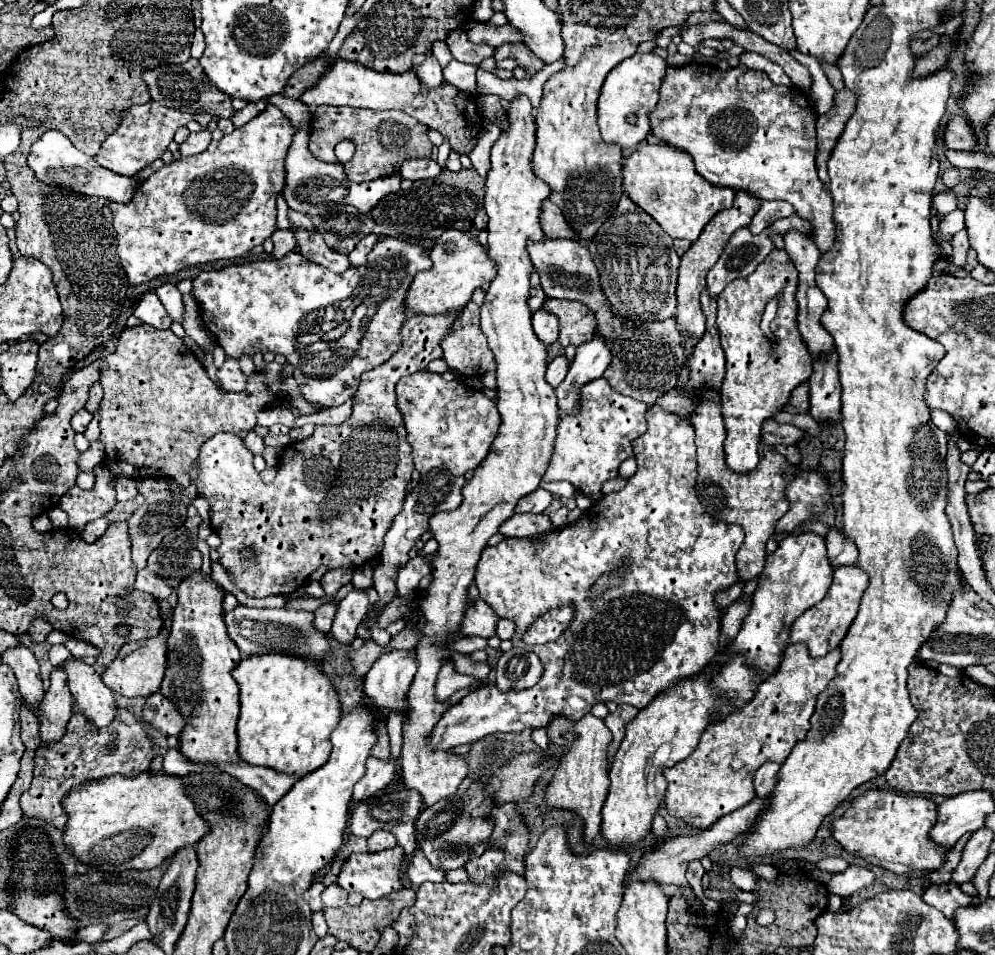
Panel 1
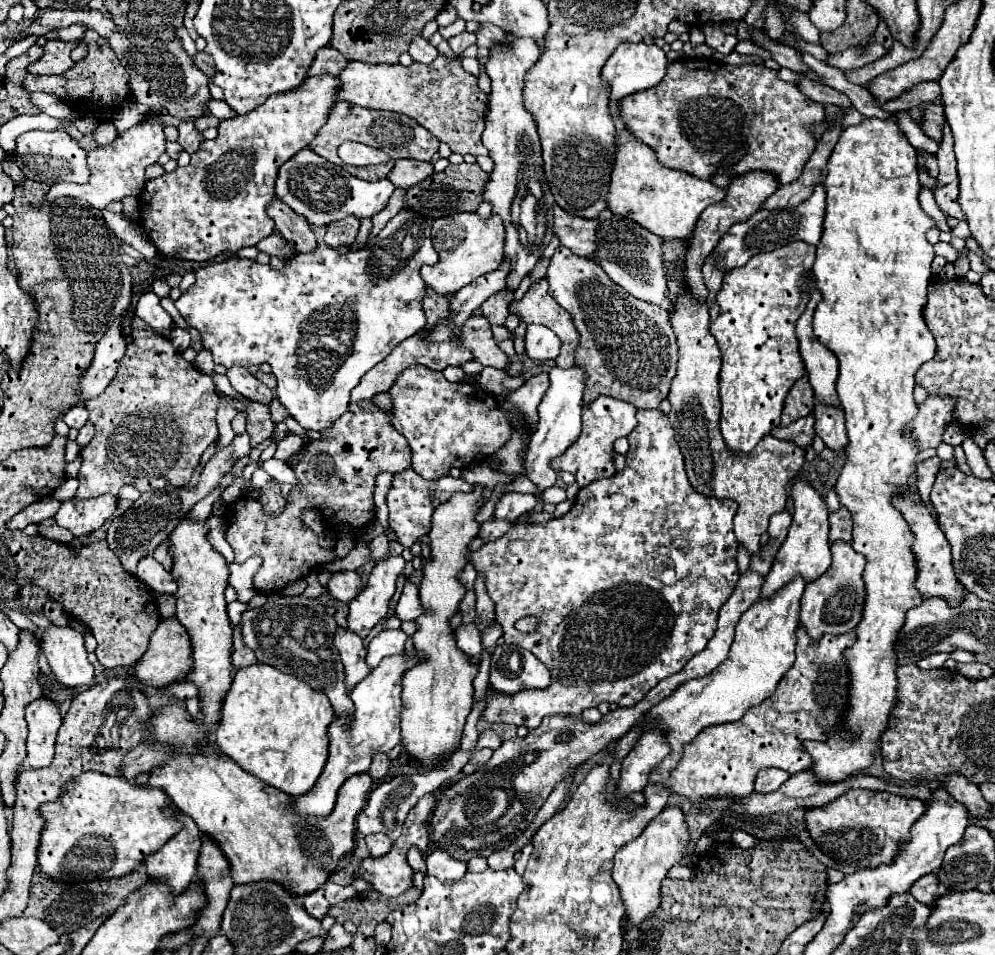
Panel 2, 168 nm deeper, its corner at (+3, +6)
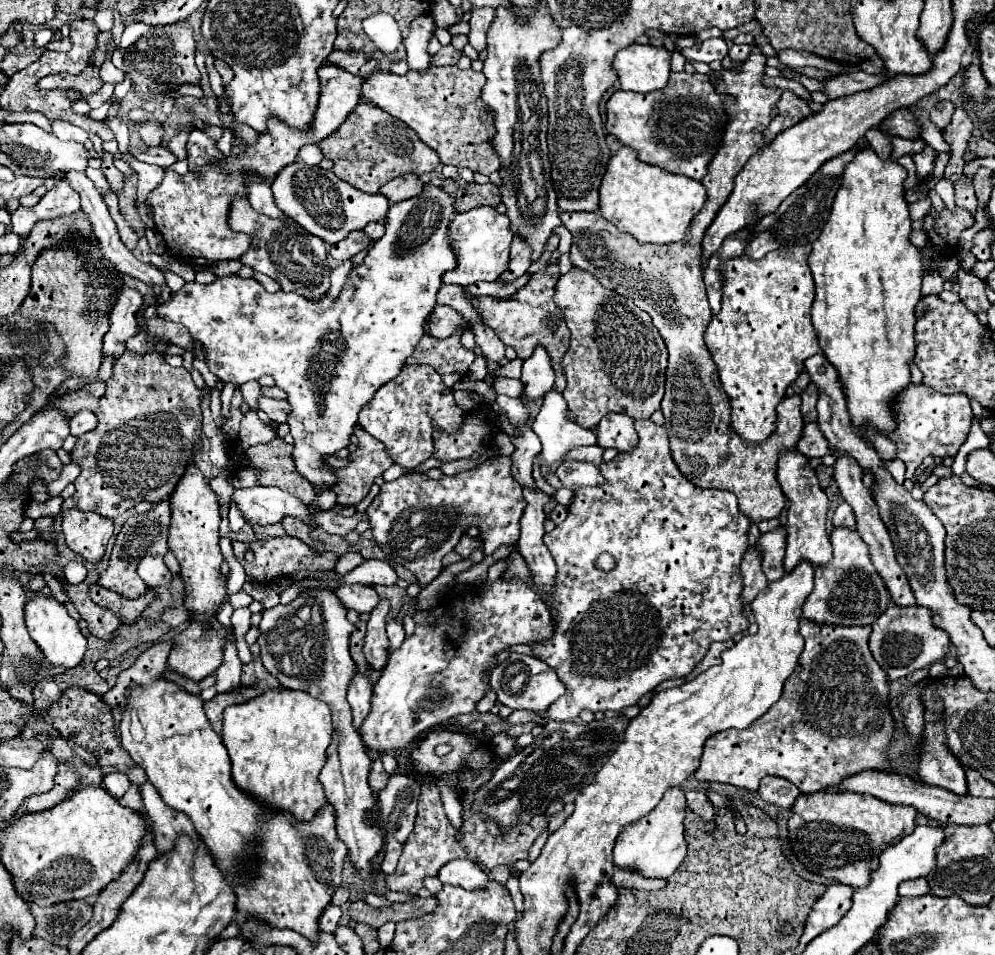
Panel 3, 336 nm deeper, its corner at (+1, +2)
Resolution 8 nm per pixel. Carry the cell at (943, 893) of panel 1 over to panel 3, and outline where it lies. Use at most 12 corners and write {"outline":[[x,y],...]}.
{"outline":[[913,879],[899,885],[899,897],[929,893],[927,879]]}

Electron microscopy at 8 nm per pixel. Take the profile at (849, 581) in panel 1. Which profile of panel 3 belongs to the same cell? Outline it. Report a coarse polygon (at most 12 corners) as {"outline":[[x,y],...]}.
{"outline":[[857,531],[831,533],[803,617],[871,625],[889,591]]}

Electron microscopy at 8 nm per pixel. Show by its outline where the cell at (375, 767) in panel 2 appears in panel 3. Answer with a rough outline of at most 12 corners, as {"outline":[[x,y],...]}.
{"outline":[[375,757],[369,773],[369,787],[377,793],[389,781],[381,759]]}

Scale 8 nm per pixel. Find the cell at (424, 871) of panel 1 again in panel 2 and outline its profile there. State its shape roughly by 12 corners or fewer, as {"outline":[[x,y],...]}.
{"outline":[[447,851],[427,855],[427,873],[441,881],[459,881],[467,863]]}

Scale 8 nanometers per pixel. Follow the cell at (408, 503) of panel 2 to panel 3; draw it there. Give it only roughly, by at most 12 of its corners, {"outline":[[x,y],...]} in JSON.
{"outline":[[511,459],[401,475],[367,507],[379,547],[421,585],[469,527],[485,557],[519,541]]}

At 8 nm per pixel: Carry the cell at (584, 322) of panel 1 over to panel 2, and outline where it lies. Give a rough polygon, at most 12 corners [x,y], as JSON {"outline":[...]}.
{"outline":[[535,281],[509,311],[525,325],[549,327],[563,343],[555,359],[573,367],[579,333],[571,315]]}

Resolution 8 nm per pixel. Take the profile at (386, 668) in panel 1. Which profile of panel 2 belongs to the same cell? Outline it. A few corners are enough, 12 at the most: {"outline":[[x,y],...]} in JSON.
{"outline":[[401,629],[377,633],[367,647],[367,665],[403,653],[407,635]]}

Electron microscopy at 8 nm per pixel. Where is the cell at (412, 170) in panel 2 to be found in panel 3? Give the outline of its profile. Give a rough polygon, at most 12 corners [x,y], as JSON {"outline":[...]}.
{"outline":[[405,173],[379,191],[391,201],[421,195],[423,181]]}

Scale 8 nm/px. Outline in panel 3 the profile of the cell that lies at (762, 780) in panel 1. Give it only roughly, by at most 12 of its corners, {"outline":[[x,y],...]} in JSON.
{"outline":[[761,779],[765,803],[793,807],[801,791],[787,779]]}

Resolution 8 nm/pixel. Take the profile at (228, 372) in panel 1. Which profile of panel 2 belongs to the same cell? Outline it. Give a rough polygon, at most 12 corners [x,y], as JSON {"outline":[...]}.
{"outline":[[231,367],[231,387],[257,403],[269,405],[273,391],[247,369]]}

